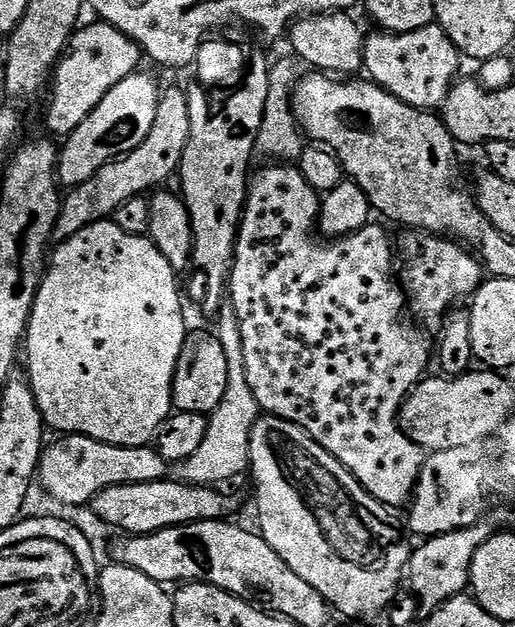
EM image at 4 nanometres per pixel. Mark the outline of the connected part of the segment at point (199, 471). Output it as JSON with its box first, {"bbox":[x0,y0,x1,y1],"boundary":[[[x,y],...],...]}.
{"bbox":[170,305,262,487],"boundary":[[[231,305],[221,307],[218,316],[220,324],[214,327],[214,334],[222,343],[226,361],[229,363],[229,380],[226,393],[214,410],[211,411],[206,429],[206,441],[198,445],[198,453],[175,464],[170,475],[175,482],[192,483],[195,487],[216,487],[224,485],[227,479],[236,479],[249,470],[250,433],[262,412],[258,401],[250,390],[250,381],[246,381],[246,353],[242,353],[242,333],[238,325],[236,310]]]}

